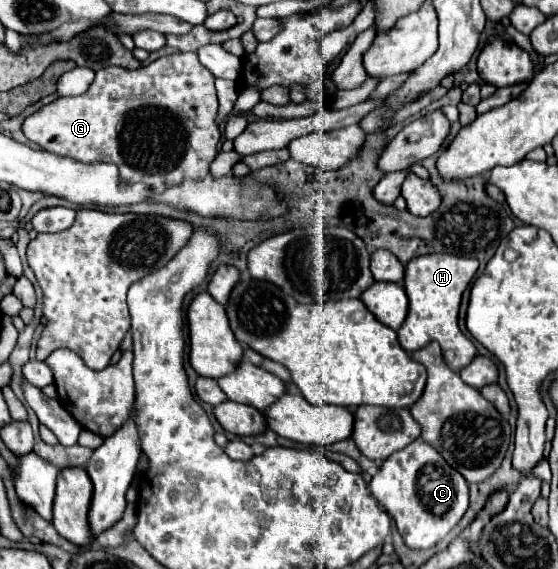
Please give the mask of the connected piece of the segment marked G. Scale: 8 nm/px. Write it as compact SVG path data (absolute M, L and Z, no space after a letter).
M178 52L158 58L138 70L122 70L118 66L102 68L90 90L74 98L58 98L40 108L24 122L24 134L42 150L72 156L80 162L114 162L126 182L146 182L152 190L164 190L186 178L204 178L210 162L216 158L220 128L216 126L218 98L214 74L206 70L194 52Z

